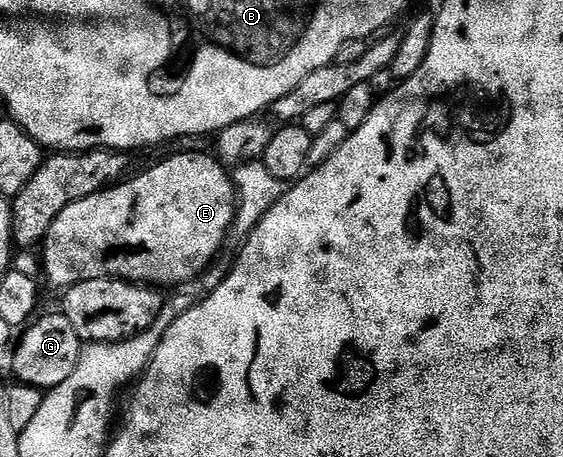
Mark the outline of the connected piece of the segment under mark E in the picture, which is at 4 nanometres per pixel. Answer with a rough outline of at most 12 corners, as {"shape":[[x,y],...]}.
{"shape":[[211,152],[70,203],[42,242],[59,291],[195,282],[236,214]]}

